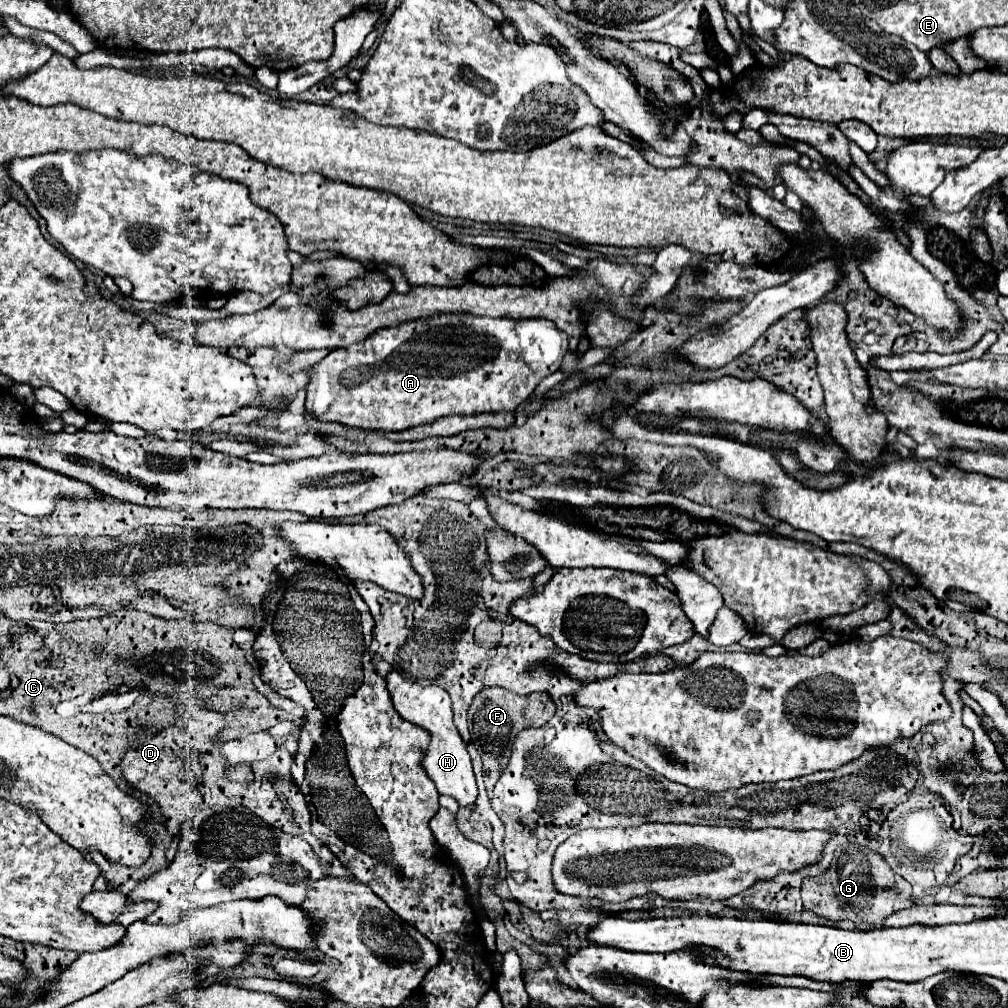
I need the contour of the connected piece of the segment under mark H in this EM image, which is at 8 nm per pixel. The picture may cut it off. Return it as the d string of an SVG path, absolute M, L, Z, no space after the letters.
M392 670L388 674L386 686L390 690L390 696L392 696L392 702L394 702L394 708L398 710L398 714L408 722L426 728L432 734L432 742L426 750L422 766L424 766L428 778L436 784L438 794L456 798L460 802L460 806L474 804L476 796L478 796L478 786L476 786L472 762L470 762L470 756L466 750L466 742L462 740L460 732L456 730L456 726L452 722L452 708L450 708L448 692L434 684L422 686L416 682L408 682L396 670Z

